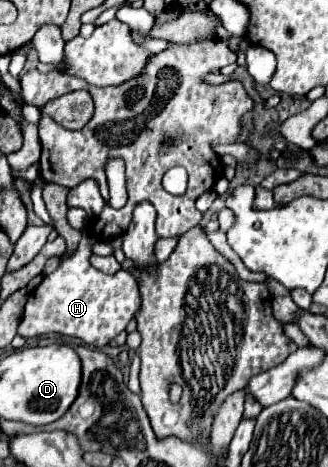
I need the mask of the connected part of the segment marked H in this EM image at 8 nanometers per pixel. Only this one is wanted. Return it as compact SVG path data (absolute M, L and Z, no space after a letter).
M84 228L82 231L82 240L79 243L77 252L69 260L63 260L59 264L59 268L53 274L45 276L43 282L29 294L29 300L25 304L25 312L23 312L21 324L17 328L17 334L19 336L23 336L23 338L37 338L37 336L43 336L43 334L63 334L63 336L79 338L79 340L83 340L89 346L103 348L119 332L125 330L125 326L127 326L129 320L133 320L133 314L141 306L141 294L139 294L139 288L137 288L133 276L127 274L125 270L119 270L113 276L95 270L89 264L89 256L92 255L91 249L97 239L93 235L88 234L87 230L87 228Z

